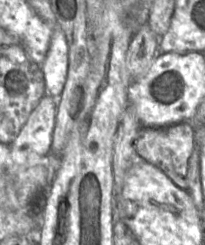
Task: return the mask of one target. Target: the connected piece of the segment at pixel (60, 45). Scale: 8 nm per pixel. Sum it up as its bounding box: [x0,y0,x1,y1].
[41,27,69,97]

